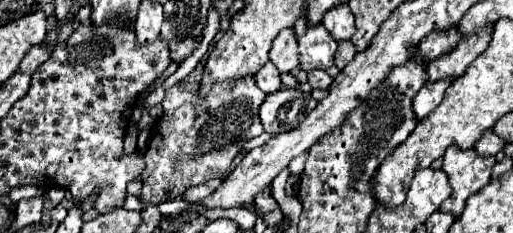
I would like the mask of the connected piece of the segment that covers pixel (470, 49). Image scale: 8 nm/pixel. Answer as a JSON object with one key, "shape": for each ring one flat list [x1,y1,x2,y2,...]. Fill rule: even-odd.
{"shape":[[482,29,478,37,468,37,466,41,460,41,458,47,446,57,438,57,438,61,430,61,430,65,426,65,426,73,428,73,426,85,436,83,440,79,462,77,468,65,488,47,490,35,492,35,492,29]]}

